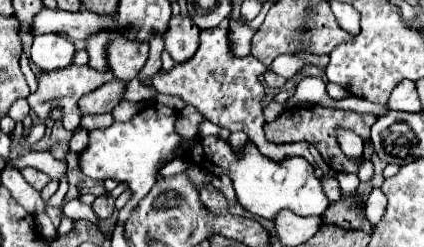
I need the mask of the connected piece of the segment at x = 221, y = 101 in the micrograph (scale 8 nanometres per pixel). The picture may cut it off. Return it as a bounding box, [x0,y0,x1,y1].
[153,19,331,175]

